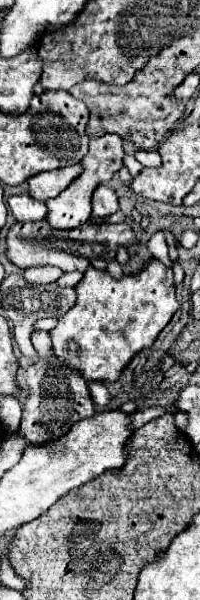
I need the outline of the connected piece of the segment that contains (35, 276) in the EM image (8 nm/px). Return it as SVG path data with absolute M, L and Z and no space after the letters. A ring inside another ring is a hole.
M40 266L40 268L28 268L24 270L24 278L30 284L48 284L48 282L56 282L64 272L60 268L54 266Z

